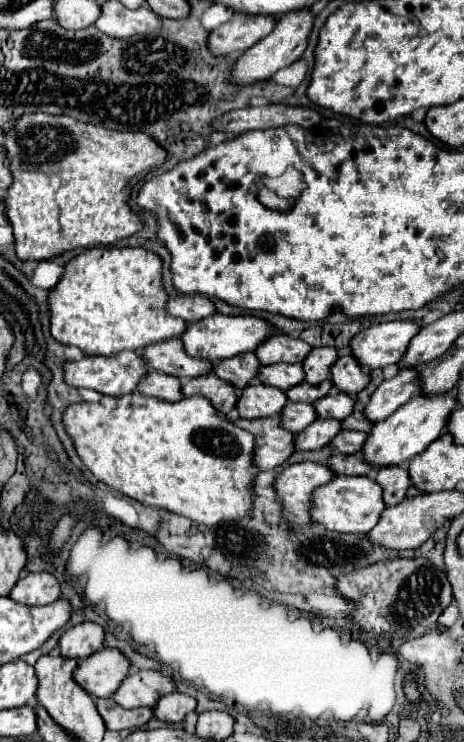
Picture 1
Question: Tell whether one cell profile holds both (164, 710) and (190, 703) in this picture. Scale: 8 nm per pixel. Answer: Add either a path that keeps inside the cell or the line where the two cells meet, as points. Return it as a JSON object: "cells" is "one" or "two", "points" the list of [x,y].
{"cells":"one","points":[[167,707]]}

